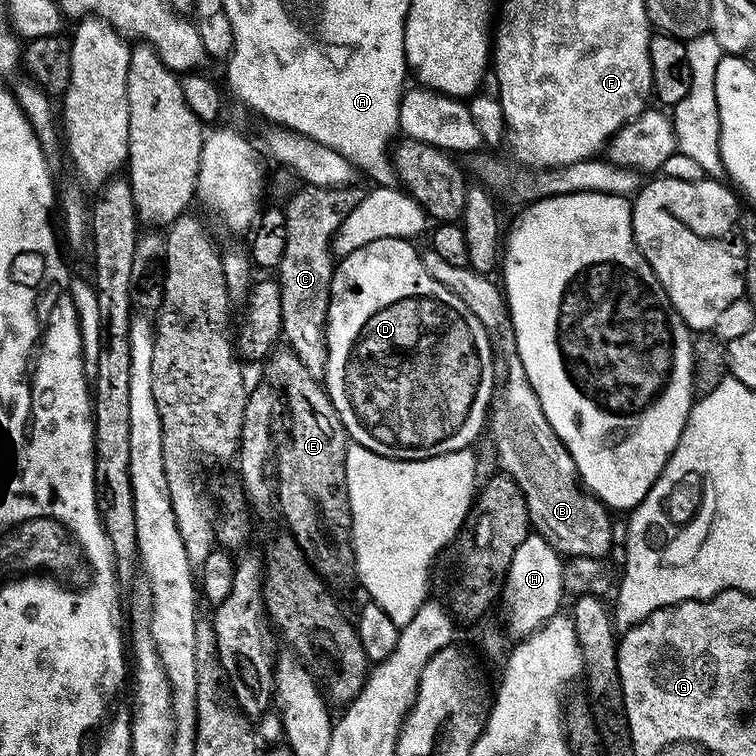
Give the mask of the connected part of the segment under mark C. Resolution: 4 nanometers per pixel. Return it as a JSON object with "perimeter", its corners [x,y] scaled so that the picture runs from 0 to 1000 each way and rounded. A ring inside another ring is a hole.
{"perimeter":[[[402,246],[380,261],[376,282],[378,283],[378,331],[373,336],[373,347],[368,356],[368,374],[370,378],[370,393],[373,394],[374,446],[382,460],[390,467],[405,489],[418,501],[429,496],[430,481],[434,478],[433,455],[433,425],[434,406],[437,405],[437,378],[439,377],[439,362],[442,358],[442,340],[437,332],[439,313],[443,312],[455,284],[478,262],[470,247],[456,246],[452,249],[417,249]]]}

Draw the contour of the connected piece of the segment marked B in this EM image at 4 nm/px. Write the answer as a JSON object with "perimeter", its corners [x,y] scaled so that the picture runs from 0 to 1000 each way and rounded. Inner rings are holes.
{"perimeter":[[[681,468],[673,470],[672,483],[664,487],[664,507],[659,522],[648,540],[648,571],[656,586],[656,608],[661,612],[660,623],[668,630],[680,632],[696,659],[698,684],[708,708],[722,712],[734,730],[742,737],[791,735],[803,737],[810,725],[810,688],[806,673],[790,661],[771,640],[762,626],[759,606],[754,606],[754,595],[733,574],[728,558],[722,558],[722,548],[717,548],[717,532],[712,532],[712,521],[701,511],[696,500],[696,489],[690,489],[690,479]]]}

